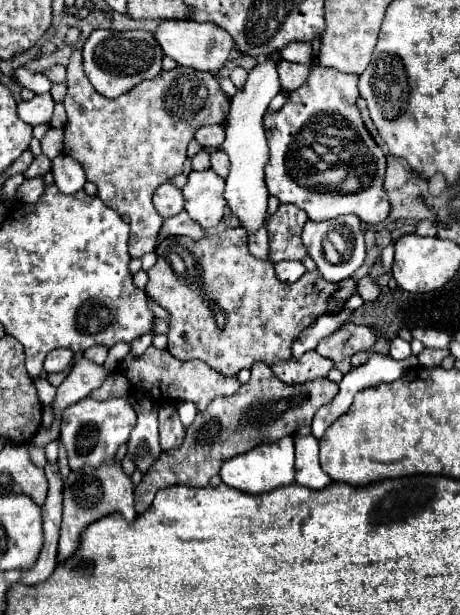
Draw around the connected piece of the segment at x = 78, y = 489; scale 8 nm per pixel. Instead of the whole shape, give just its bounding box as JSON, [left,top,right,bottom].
[58,459,136,559]

